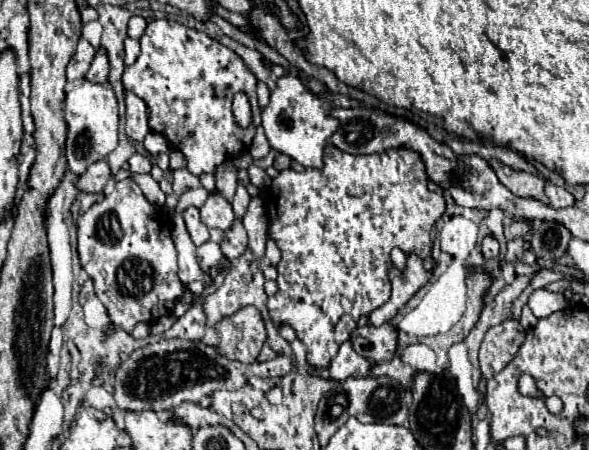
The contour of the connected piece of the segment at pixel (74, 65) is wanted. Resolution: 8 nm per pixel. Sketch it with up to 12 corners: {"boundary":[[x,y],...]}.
{"boundary":[[80,38],[66,70],[68,80],[84,78],[96,50]]}

